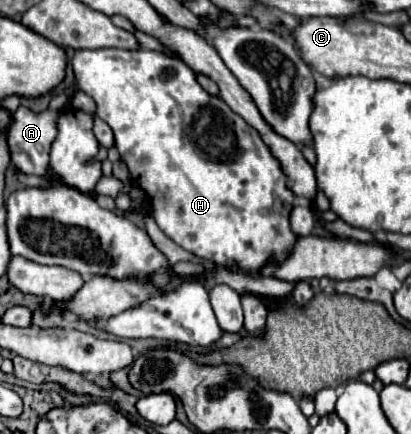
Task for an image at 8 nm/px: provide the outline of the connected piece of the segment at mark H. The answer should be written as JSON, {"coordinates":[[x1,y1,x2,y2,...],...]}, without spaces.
{"coordinates":[[83,49,83,51,75,51,75,55,71,59,71,67,73,67,75,79,77,79,77,87,95,99,97,117,101,117,113,129,115,147,119,149,121,161,127,165,127,169,131,173,133,185,137,185,139,189,145,191,151,215,155,217,157,225,171,241,175,241,179,247,199,255,203,259,209,259,217,265,239,265,239,269,247,269,245,275,249,275,249,277,259,277,259,265,263,265,263,261,267,261,267,257,283,257,283,253,287,253,287,249,291,249,291,245,295,245,299,235,293,233,289,217,291,217,297,195,291,193,291,181,287,181,283,167,279,165,279,159,271,153,271,149,263,141,263,137,259,137,257,129,251,129,251,125,247,125,247,121,243,121,243,117,239,117,235,111,231,111,231,107,223,99,209,95,199,85,195,73,183,61,169,57,167,53,149,51,149,49,133,49,133,51,129,51,129,49,93,49,93,51]]}

